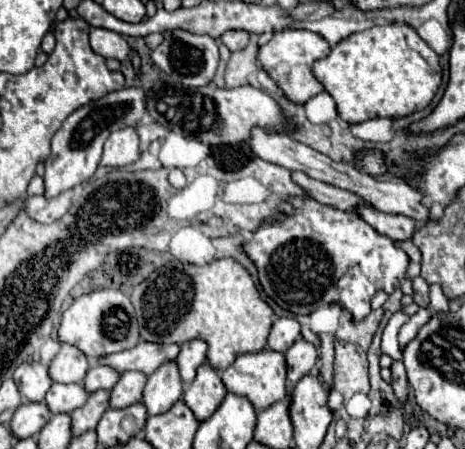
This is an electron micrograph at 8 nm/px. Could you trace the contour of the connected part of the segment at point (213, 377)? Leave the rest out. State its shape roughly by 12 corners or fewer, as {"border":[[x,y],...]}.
{"border":[[203,363],[183,403],[201,423],[225,393],[219,373]]}

